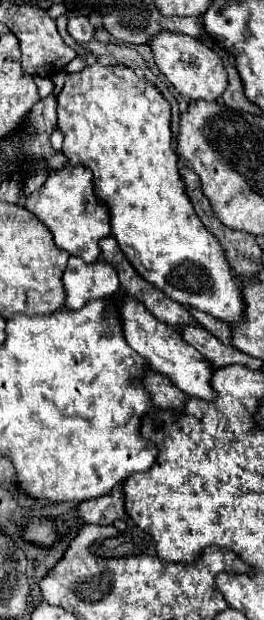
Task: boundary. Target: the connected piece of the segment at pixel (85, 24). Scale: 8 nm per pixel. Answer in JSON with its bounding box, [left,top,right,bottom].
[67,16,95,42]

